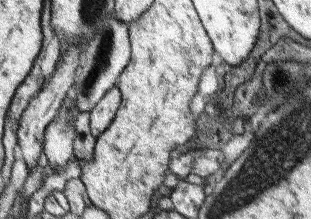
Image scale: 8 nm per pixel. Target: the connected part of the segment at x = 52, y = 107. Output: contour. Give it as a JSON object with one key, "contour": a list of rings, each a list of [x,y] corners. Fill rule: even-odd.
{"contour":[[[67,45],[68,50],[64,53],[63,59],[57,66],[49,70],[48,79],[42,84],[36,96],[29,102],[27,109],[20,119],[18,144],[22,149],[23,158],[28,165],[28,171],[33,171],[38,165],[41,153],[43,153],[44,133],[46,127],[57,117],[58,110],[61,109],[64,100],[71,94],[71,87],[74,82],[75,70],[79,67],[80,53],[79,45]]]}

